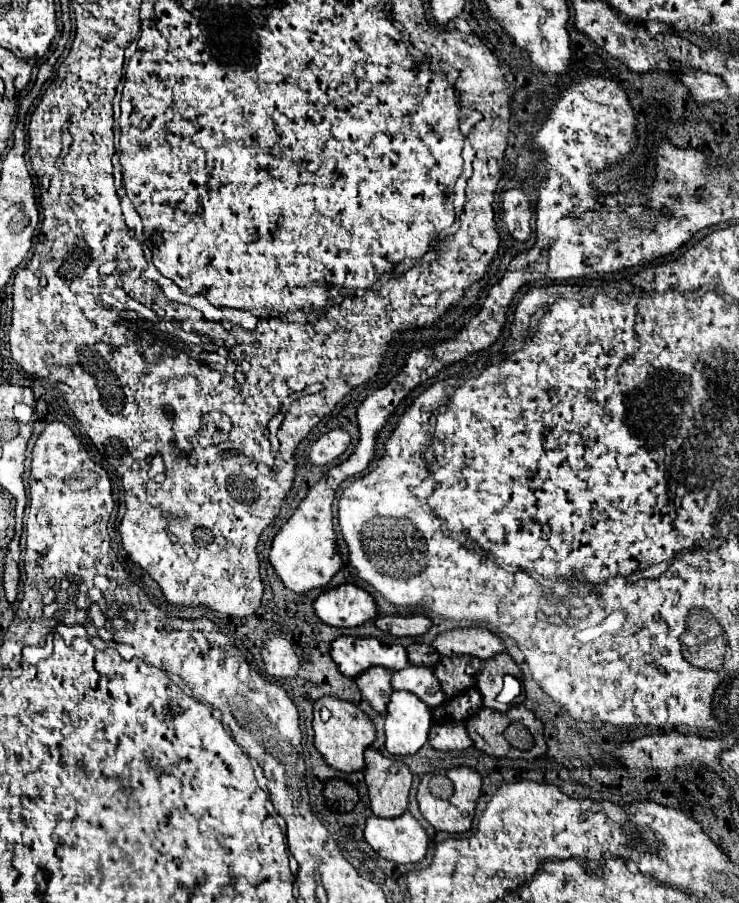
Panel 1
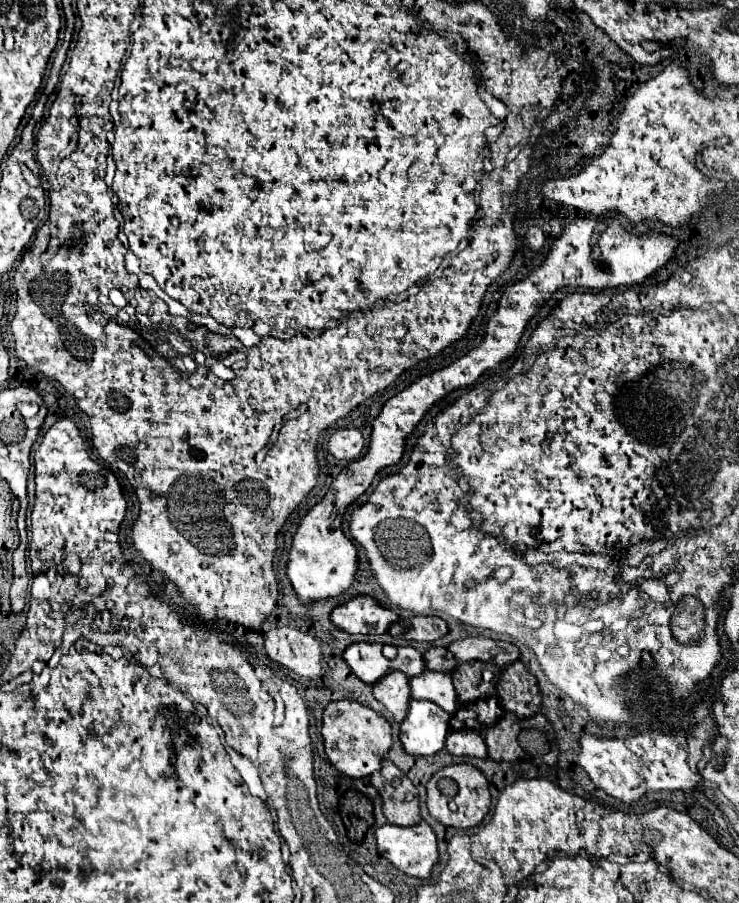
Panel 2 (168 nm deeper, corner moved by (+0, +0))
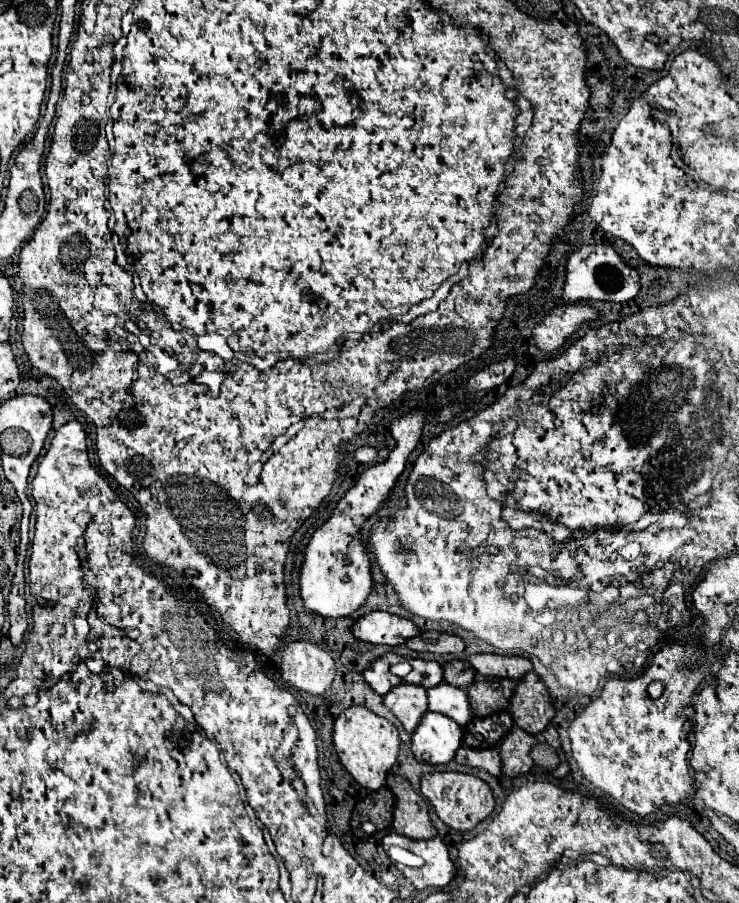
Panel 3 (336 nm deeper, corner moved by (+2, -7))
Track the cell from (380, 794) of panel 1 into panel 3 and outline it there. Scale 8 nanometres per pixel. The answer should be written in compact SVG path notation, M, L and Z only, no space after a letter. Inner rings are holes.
M389 776L387 786L393 790L395 796L395 810L391 828L407 838L433 838L437 830L433 828L425 800L409 786L407 780Z

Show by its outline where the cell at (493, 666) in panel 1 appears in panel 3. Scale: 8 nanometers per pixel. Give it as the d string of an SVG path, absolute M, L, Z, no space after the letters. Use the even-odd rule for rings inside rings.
M535 672L533 678L525 676L517 682L515 694L509 700L509 708L515 724L529 734L543 732L545 726L555 716L549 692Z

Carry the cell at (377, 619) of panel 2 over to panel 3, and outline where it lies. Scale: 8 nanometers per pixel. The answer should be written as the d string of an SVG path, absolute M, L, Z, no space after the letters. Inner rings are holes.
M369 612L355 620L351 632L353 638L361 642L397 646L403 644L407 638L417 636L419 628L409 620L393 616L389 612Z

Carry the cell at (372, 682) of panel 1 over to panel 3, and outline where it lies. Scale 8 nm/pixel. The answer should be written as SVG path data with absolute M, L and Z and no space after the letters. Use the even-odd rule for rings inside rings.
M399 684L383 696L383 704L399 718L399 722L411 734L427 710L425 688L419 688L415 684Z

